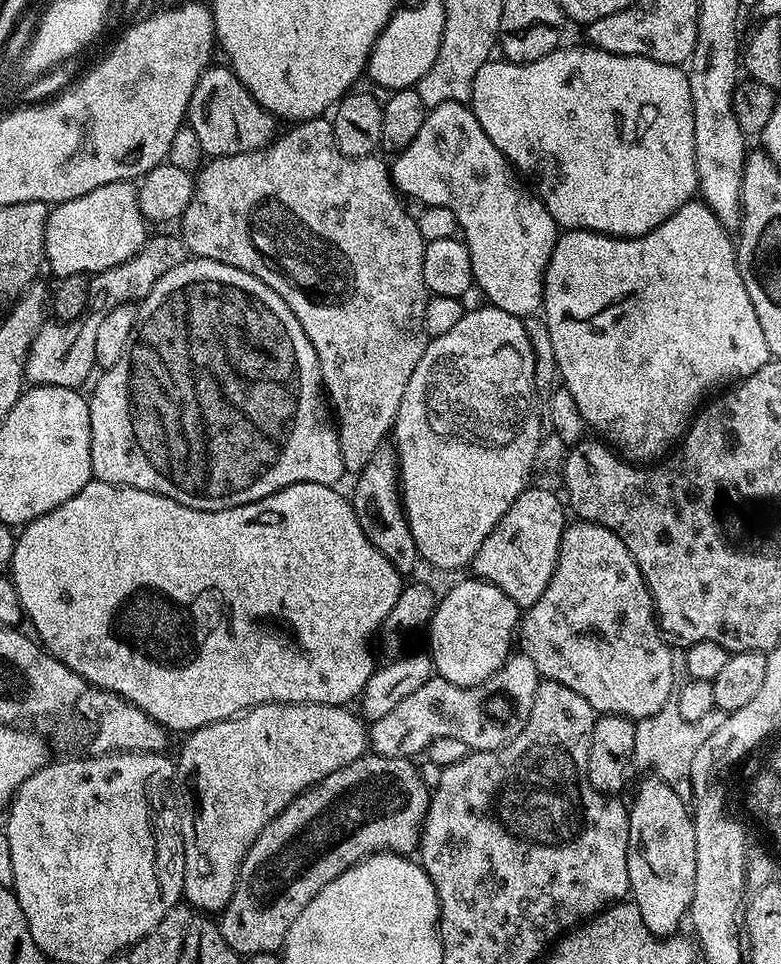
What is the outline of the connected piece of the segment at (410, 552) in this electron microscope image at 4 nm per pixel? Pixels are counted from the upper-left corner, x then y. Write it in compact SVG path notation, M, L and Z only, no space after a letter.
M388 442L380 444L364 469L355 473L354 480L356 485L350 491L350 503L358 518L358 526L362 526L362 534L370 538L390 566L400 571L401 577L411 577L408 575L415 570L416 564L421 563L421 559L400 498L400 468L396 464L395 447Z

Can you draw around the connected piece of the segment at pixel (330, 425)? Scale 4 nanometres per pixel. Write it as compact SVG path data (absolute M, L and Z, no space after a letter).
M199 258L183 260L178 266L166 270L166 274L162 274L162 278L154 282L150 294L139 301L136 325L133 326L122 358L119 358L114 367L103 369L99 375L100 381L97 382L96 389L93 390L92 396L87 397L90 410L92 475L97 480L107 484L119 484L121 488L137 488L162 494L194 510L217 512L261 500L286 486L302 482L336 486L339 485L340 479L345 479L340 433L329 409L320 408L322 385L314 346L310 346L310 338L306 338L290 306L286 306L286 302L282 302L282 298L278 298L278 294L274 294L270 286L254 278L254 274L246 274L222 262Z

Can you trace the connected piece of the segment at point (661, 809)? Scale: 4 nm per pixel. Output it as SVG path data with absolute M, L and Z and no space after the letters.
M648 774L645 777L645 780L637 786L636 797L633 798L632 804L630 800L630 807L628 808L628 887L631 903L638 906L638 914L642 914L642 922L646 922L646 930L650 930L654 935L663 938L673 935L679 929L676 927L683 920L685 923L686 917L689 915L694 898L694 878L696 877L696 839L694 838L694 822L689 805L678 798L678 794L674 794L674 790L670 790L670 786L666 782L662 782L659 776Z

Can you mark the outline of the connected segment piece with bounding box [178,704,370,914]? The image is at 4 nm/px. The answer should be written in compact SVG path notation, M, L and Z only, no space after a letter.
M259 704L257 708L249 708L246 712L241 712L238 716L231 716L229 720L219 720L213 724L207 724L201 728L195 728L193 732L187 733L184 749L180 752L178 759L178 772L181 777L188 779L188 784L192 787L192 800L196 803L196 817L192 820L192 829L187 829L184 841L184 894L183 899L187 901L193 909L204 914L219 914L224 911L224 907L230 902L234 894L236 876L240 873L240 867L244 861L244 855L248 852L248 847L262 834L262 830L279 812L286 810L295 796L301 796L307 788L317 784L322 778L334 774L342 766L354 762L358 757L365 755L369 751L368 734L366 724L355 711L347 712L347 707L339 704Z

